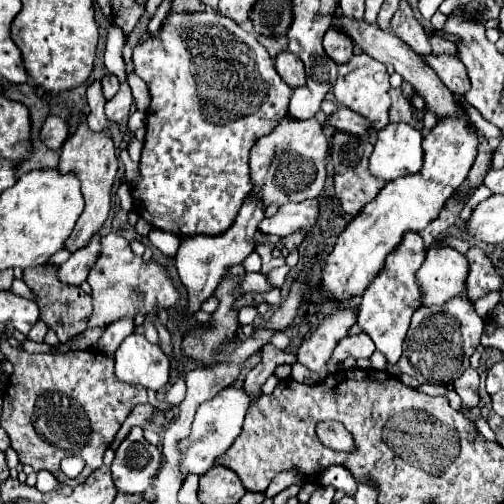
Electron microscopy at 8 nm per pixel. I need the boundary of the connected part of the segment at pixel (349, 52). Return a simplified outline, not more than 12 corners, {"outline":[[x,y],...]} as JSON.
{"outline":[[337,29],[323,37],[323,49],[335,63],[353,57],[353,41]]}

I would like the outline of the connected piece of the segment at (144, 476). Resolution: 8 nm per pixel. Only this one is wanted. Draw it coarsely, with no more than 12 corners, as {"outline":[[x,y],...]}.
{"outline":[[141,427],[117,447],[111,477],[119,493],[143,493],[161,453]]}

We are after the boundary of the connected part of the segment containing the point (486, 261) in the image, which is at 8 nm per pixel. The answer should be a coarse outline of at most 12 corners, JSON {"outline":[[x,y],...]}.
{"outline":[[469,247],[467,297],[501,289],[503,277],[483,249]]}

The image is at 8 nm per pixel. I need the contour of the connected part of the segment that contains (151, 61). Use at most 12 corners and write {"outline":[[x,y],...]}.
{"outline":[[171,13],[133,49],[151,103],[135,211],[227,231],[287,115],[257,37]]}

